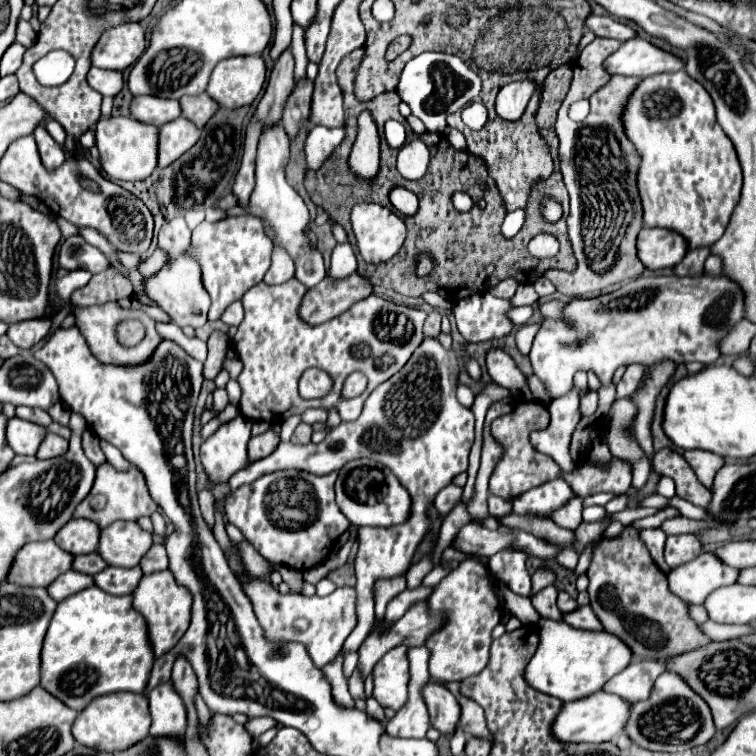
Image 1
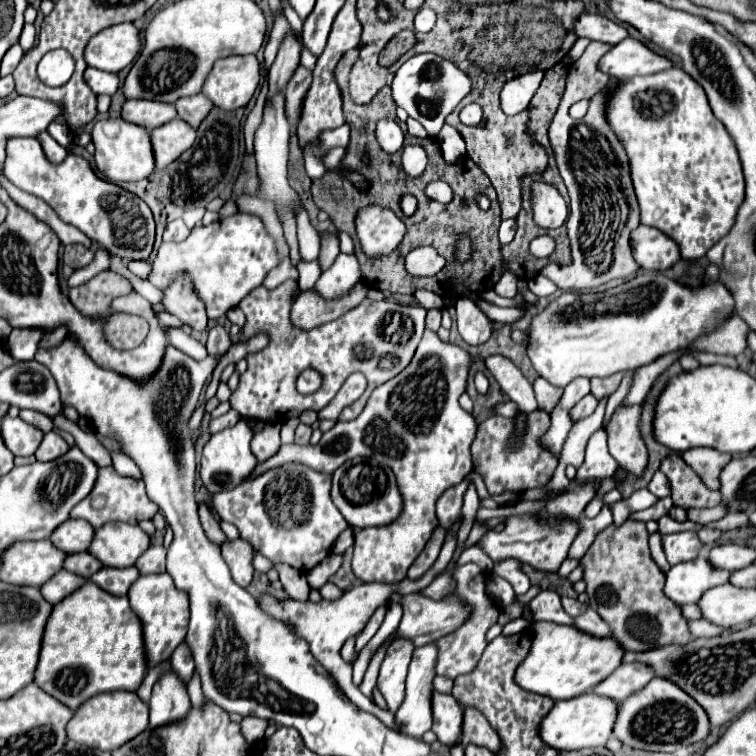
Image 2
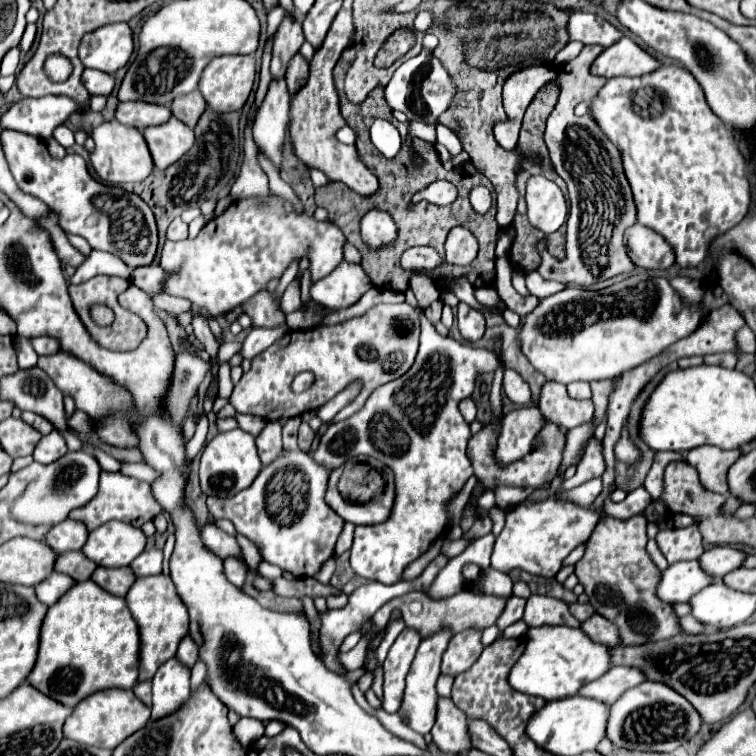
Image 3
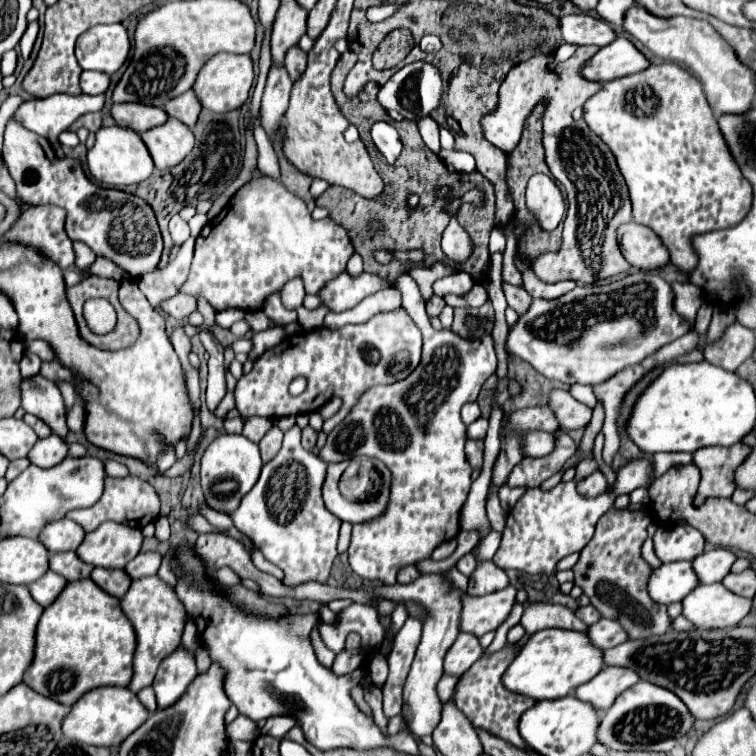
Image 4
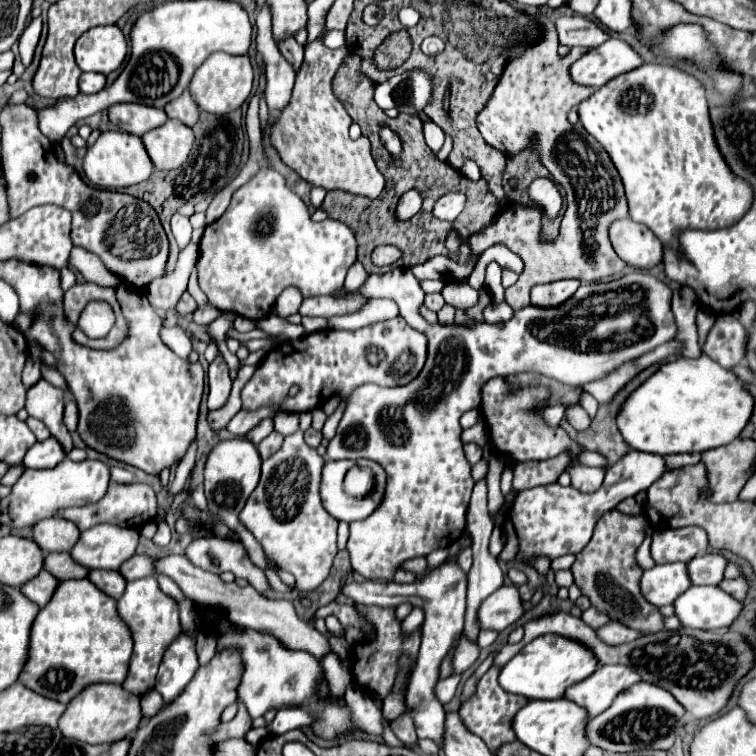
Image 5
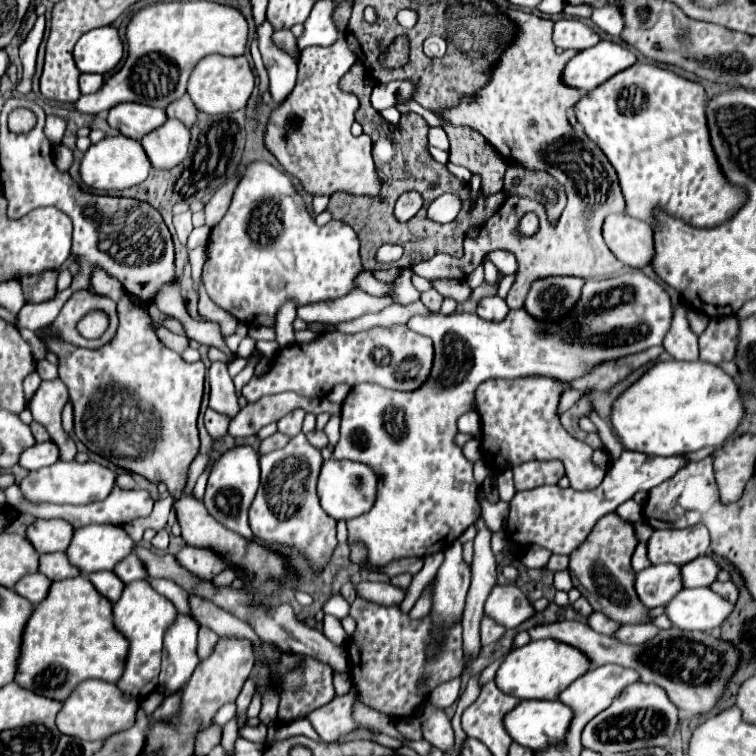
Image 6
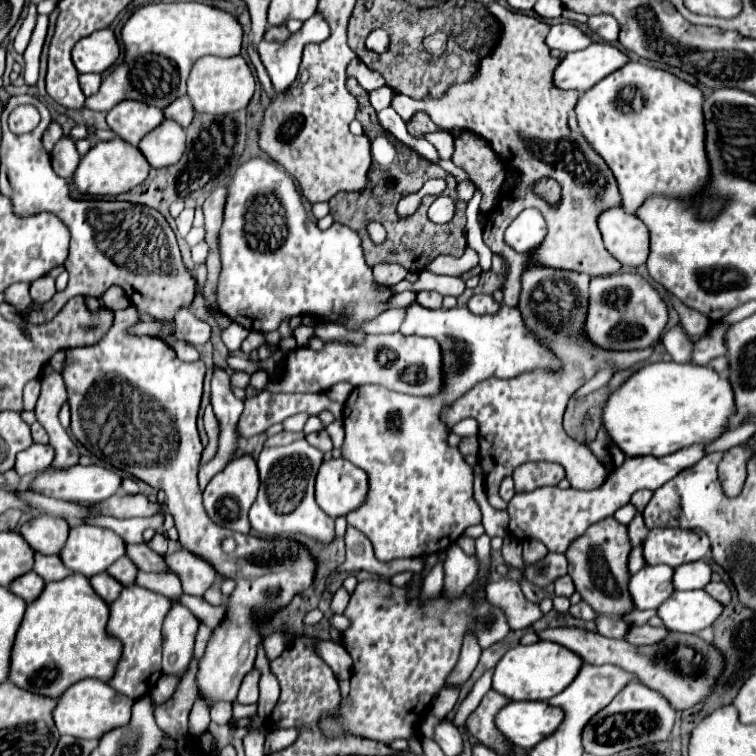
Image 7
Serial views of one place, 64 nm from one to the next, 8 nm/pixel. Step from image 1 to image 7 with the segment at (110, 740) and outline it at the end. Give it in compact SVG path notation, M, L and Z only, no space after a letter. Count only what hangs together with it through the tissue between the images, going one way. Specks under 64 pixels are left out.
M86 678L76 682L64 696L60 696L58 706L54 710L54 722L60 734L84 738L84 740L100 740L106 732L126 726L130 722L134 700L116 692L110 684L100 682L96 678Z

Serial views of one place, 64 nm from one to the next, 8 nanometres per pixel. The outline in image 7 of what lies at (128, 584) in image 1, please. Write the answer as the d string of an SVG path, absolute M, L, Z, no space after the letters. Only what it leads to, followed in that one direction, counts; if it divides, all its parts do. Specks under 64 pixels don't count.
M100 572L100 574L92 576L90 584L100 594L100 598L104 598L106 604L112 604L122 592L122 584L118 580L114 580L108 572Z

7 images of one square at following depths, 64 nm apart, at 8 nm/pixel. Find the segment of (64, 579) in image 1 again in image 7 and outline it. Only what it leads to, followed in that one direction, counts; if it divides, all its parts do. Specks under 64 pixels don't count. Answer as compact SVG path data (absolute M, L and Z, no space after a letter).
M28 572L28 574L20 576L20 578L16 578L16 580L12 582L10 590L12 590L16 596L24 598L24 600L30 604L30 602L36 600L36 596L42 594L44 586L46 586L46 582L44 582L36 572Z

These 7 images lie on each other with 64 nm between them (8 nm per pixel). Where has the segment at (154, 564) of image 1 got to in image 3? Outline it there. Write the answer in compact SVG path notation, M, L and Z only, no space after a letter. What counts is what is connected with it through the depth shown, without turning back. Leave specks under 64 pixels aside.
M152 548L152 550L146 550L142 552L132 564L130 568L134 570L136 576L152 576L152 574L160 574L162 572L162 550L158 548Z

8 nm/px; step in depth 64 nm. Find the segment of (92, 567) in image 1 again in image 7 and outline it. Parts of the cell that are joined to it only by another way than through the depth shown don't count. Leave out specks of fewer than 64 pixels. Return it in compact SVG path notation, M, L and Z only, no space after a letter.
M36 554L34 572L40 574L46 582L62 580L62 578L66 578L66 576L72 574L72 570L68 570L68 568L62 564L62 558L60 558L60 556L44 556L44 554Z

